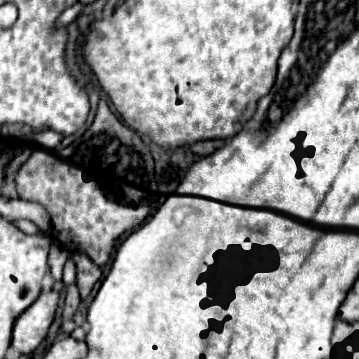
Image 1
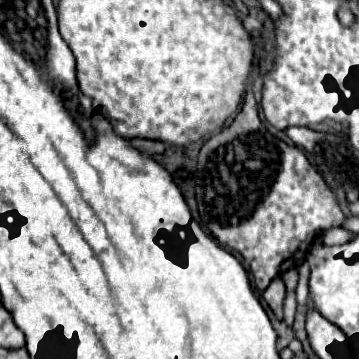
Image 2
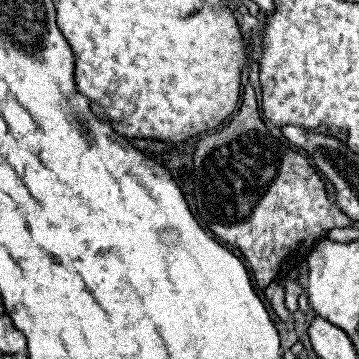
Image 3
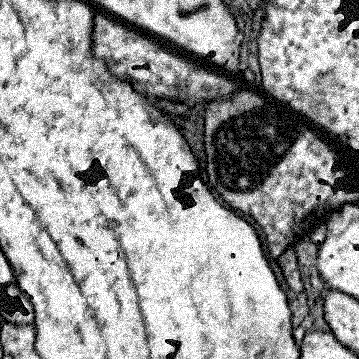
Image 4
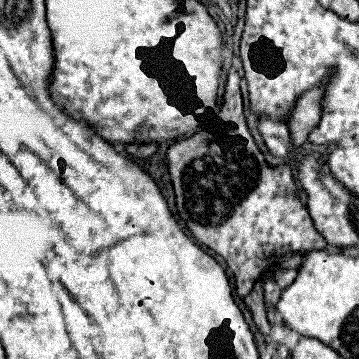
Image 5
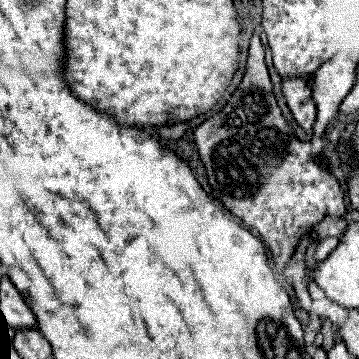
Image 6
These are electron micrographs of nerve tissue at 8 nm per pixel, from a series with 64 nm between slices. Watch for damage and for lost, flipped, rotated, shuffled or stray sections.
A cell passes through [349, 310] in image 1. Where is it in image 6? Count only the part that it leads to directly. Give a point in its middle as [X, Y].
[33, 348]

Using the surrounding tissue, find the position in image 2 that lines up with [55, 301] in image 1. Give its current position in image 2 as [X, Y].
[303, 317]

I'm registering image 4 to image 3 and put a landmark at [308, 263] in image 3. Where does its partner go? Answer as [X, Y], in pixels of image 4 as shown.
[323, 231]

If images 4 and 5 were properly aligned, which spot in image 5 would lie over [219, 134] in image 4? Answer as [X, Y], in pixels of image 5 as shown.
[190, 169]

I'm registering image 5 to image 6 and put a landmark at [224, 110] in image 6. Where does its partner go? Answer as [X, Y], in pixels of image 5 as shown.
[195, 132]

